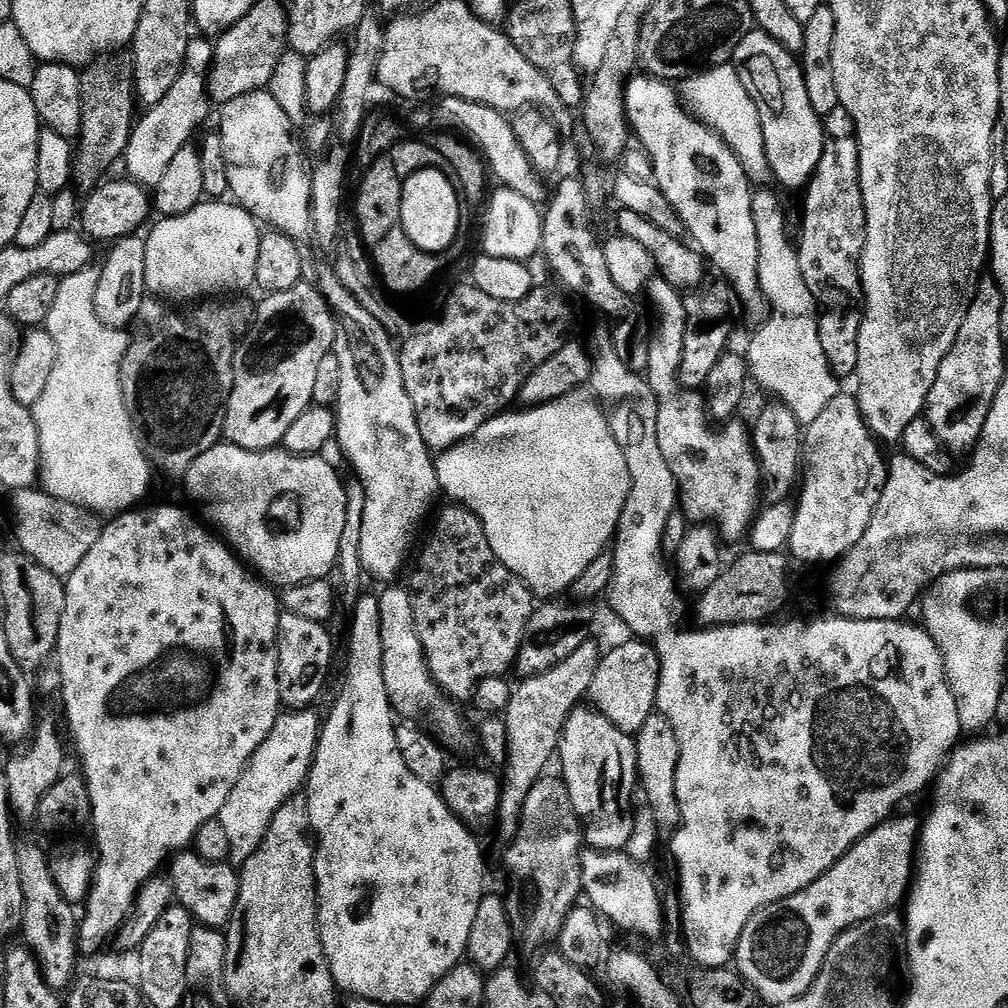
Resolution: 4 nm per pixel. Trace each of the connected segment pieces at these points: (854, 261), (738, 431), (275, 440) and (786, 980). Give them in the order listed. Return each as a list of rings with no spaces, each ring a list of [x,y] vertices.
[[[839,107],[823,117],[823,121],[824,153],[803,193],[804,226],[798,238],[798,251],[806,285],[822,309],[819,317],[822,350],[826,350],[826,362],[830,362],[832,373],[840,378],[851,377],[858,366],[858,338],[865,307],[860,259],[866,242],[866,206],[860,185],[860,151],[854,118]]]
[[[653,278],[646,289],[646,297],[656,311],[656,328],[651,329],[648,341],[648,370],[646,379],[654,398],[658,402],[658,450],[670,466],[676,485],[680,491],[679,507],[689,521],[696,524],[711,524],[720,533],[721,541],[742,541],[749,535],[749,529],[762,508],[762,481],[760,463],[756,449],[752,445],[752,434],[747,427],[728,422],[716,427],[708,415],[705,397],[699,391],[680,383],[680,356],[684,350],[684,335],[690,327],[690,318],[686,314],[685,297],[681,289],[663,278]]]
[[[302,282],[290,290],[273,292],[263,297],[264,301],[259,301],[256,309],[256,319],[252,321],[252,326],[248,330],[239,348],[236,349],[236,369],[234,370],[234,386],[228,399],[228,409],[224,419],[223,439],[229,444],[238,446],[242,450],[254,450],[255,452],[267,452],[283,445],[286,438],[286,430],[298,422],[298,417],[314,404],[314,382],[318,382],[318,366],[322,366],[322,358],[326,358],[333,351],[336,343],[336,334],[338,331],[337,317],[333,316],[332,311],[328,309],[328,303],[324,300],[324,295],[320,293],[319,287],[310,285],[311,283]]]
[[[893,815],[873,832],[867,832],[822,878],[798,894],[758,909],[746,922],[734,964],[765,1005],[783,1006],[806,994],[814,978],[818,978],[830,946],[846,929],[897,911],[905,903],[918,863],[922,824],[912,816],[900,815]]]

